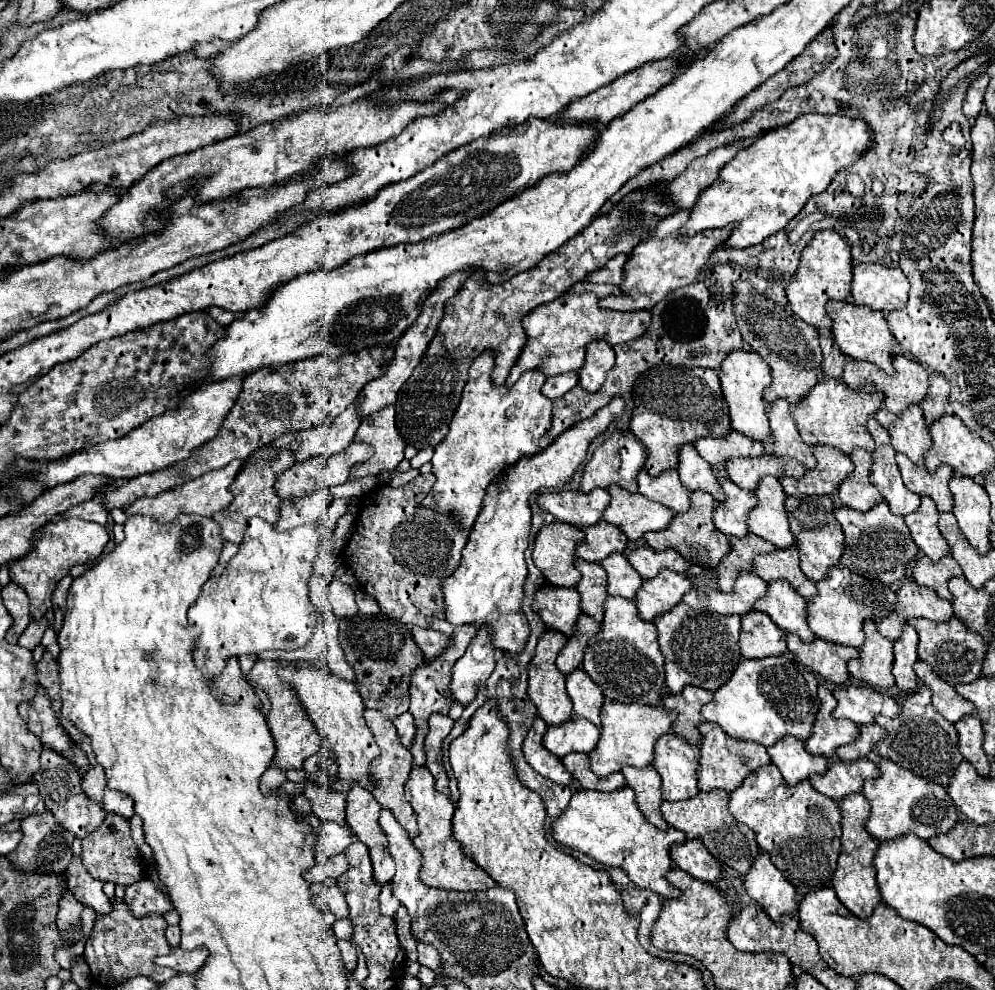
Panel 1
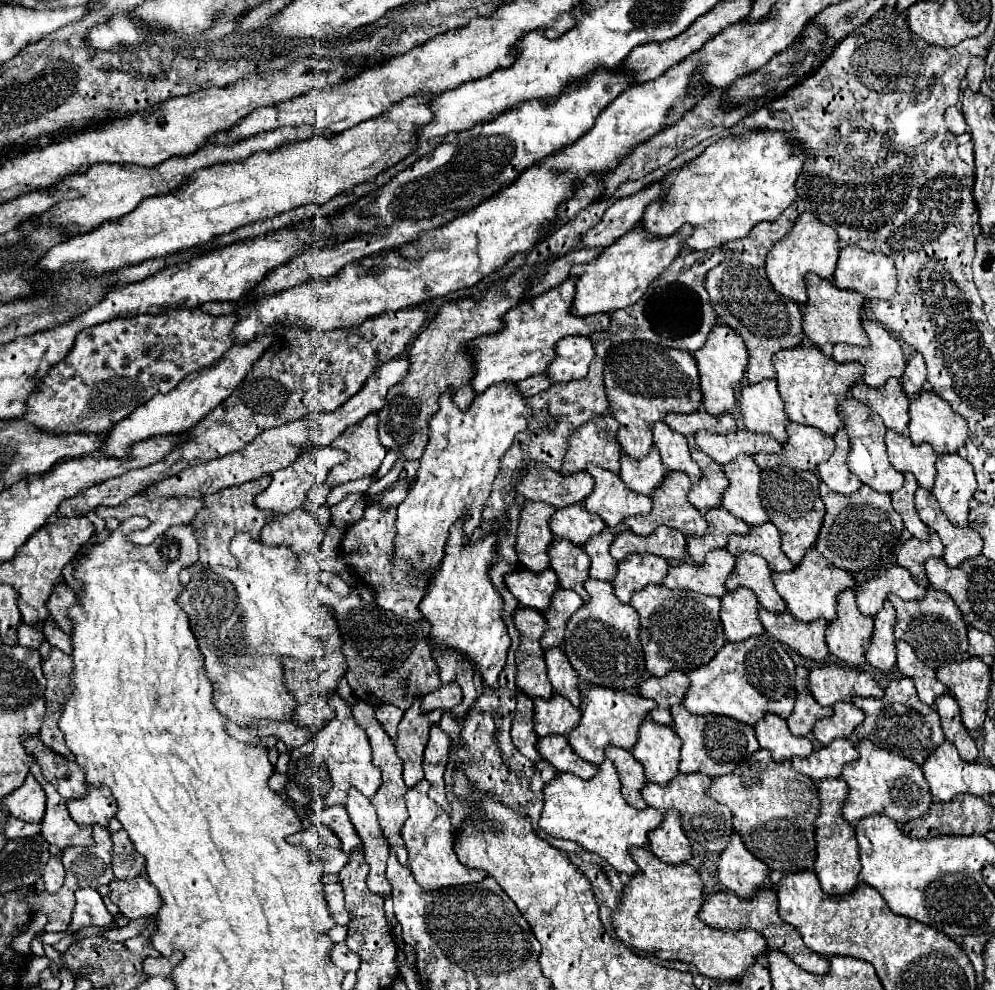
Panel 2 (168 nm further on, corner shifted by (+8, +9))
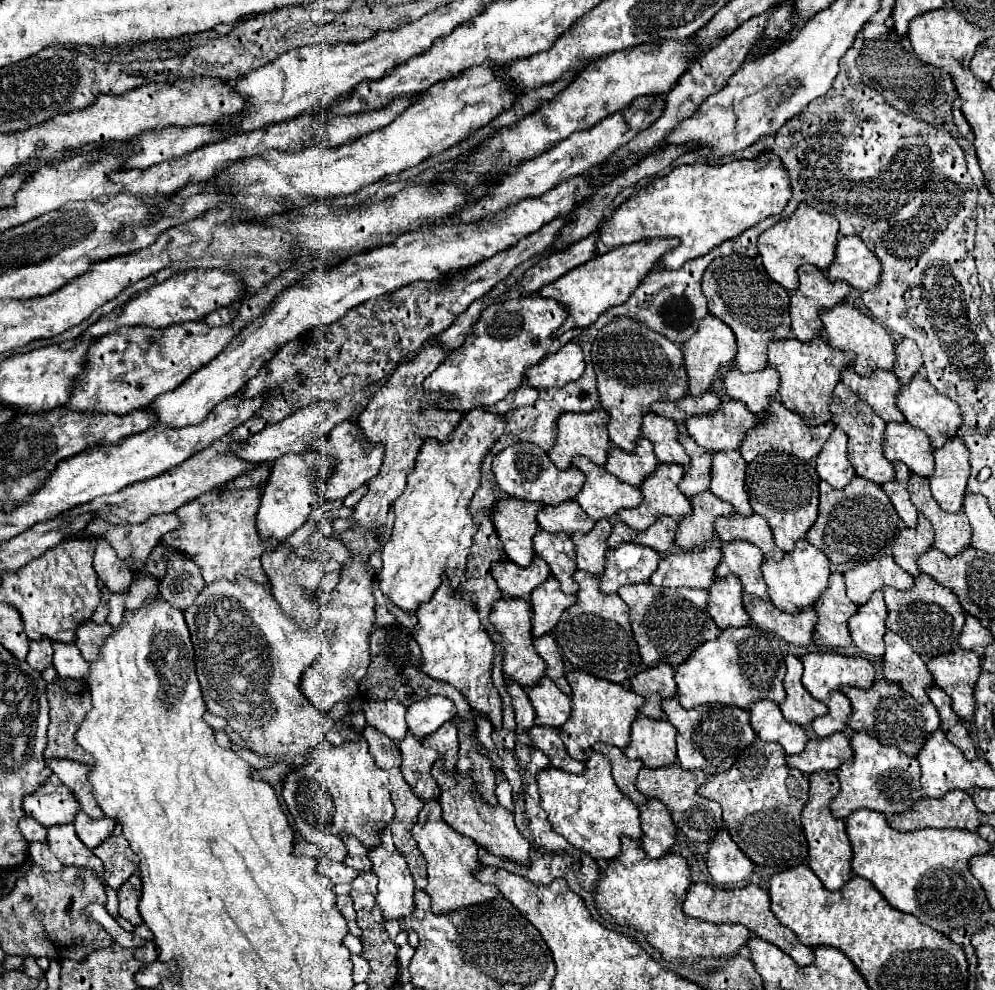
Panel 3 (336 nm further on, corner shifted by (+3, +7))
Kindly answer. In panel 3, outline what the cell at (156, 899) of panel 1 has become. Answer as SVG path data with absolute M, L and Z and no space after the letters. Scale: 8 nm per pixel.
M133 874L119 890L119 914L125 920L129 920L133 926L141 924L141 916L137 910L139 888L141 888L141 878L139 878L139 874Z

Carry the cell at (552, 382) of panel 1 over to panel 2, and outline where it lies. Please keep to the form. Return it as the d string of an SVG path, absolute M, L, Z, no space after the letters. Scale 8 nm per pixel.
M536 374L536 376L530 376L530 378L522 380L522 382L518 382L516 386L520 388L520 392L522 392L524 396L530 398L530 396L546 390L546 388L550 386L550 378L548 378L546 374Z

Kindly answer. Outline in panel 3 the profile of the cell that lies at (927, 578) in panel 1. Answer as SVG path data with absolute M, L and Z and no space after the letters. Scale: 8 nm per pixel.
M919 514L915 528L903 528L893 542L893 558L895 562L907 570L911 576L919 576L919 568L915 564L917 556L927 552L933 546L933 532L929 520Z

